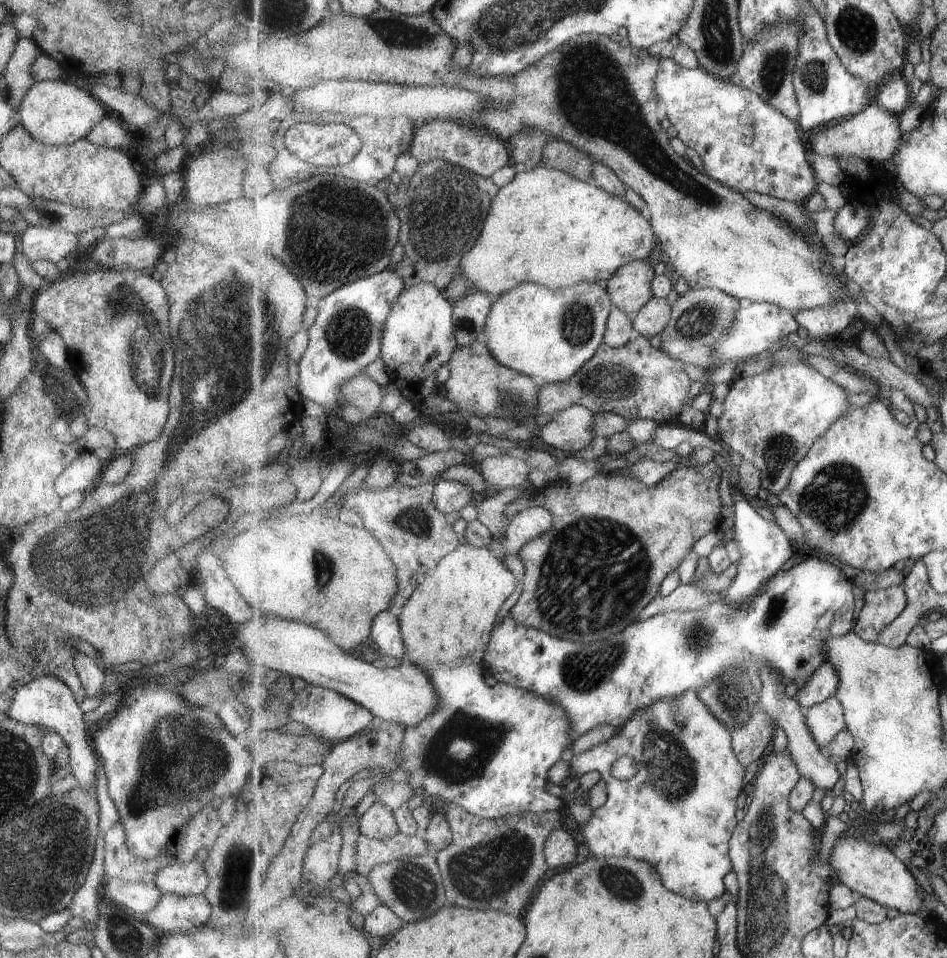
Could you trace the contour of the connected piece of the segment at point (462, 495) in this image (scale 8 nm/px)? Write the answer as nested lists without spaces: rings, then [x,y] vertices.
[[[437,480],[433,495],[433,504],[443,513],[459,512],[471,504],[472,491],[468,485],[458,481]]]

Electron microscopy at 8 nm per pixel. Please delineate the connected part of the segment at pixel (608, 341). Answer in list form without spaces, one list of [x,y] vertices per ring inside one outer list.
[[[613,308],[608,318],[603,344],[611,348],[621,348],[639,336],[633,321],[637,314],[629,314],[619,308]]]

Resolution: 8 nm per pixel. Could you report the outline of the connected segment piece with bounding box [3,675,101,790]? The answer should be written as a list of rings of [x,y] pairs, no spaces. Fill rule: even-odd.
[[[37,675],[32,681],[17,689],[3,715],[21,724],[56,732],[67,747],[67,767],[70,768],[70,774],[75,779],[75,786],[81,790],[95,786],[95,774],[101,764],[87,745],[88,729],[84,727],[79,705],[75,702],[70,688],[63,682],[51,675]]]

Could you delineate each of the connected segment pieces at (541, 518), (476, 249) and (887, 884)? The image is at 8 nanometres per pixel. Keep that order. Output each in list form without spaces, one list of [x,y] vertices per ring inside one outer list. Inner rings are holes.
[[[529,507],[521,511],[509,524],[504,537],[493,537],[487,547],[498,559],[504,562],[507,555],[517,555],[522,548],[541,534],[551,530],[554,514],[545,507]]]
[[[541,164],[533,170],[518,172],[510,183],[500,188],[493,199],[483,234],[462,260],[462,271],[474,284],[473,290],[493,295],[508,293],[523,282],[535,282],[557,290],[579,282],[608,281],[622,266],[649,258],[657,242],[651,221],[643,218],[643,214],[624,198]]]
[[[854,836],[835,842],[829,855],[829,862],[838,870],[840,879],[859,896],[867,897],[882,904],[886,909],[895,909],[899,914],[915,915],[925,907],[923,891],[914,872],[903,860],[899,860],[889,847],[872,843]]]

